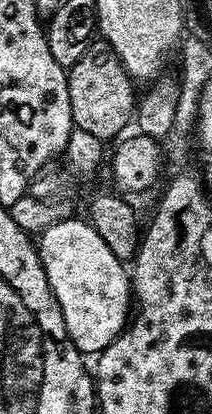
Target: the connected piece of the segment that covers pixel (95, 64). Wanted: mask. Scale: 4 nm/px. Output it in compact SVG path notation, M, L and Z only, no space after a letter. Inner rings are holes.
M92 43L91 48L81 54L78 62L67 72L67 85L74 127L104 142L114 141L128 131L127 124L129 128L137 107L137 84L107 43Z

